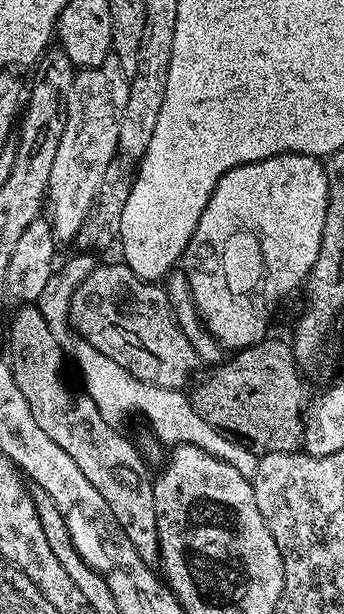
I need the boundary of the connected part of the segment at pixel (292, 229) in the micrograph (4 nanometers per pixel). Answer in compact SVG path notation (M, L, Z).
M282 153L269 159L254 161L248 165L238 165L229 170L217 183L205 211L201 211L201 219L197 223L197 231L189 239L187 249L181 262L182 272L187 274L187 282L191 288L191 297L207 330L217 338L220 345L231 351L248 349L268 336L267 328L271 325L271 316L275 313L279 301L283 301L295 288L302 286L311 273L313 263L317 263L317 255L321 251L321 235L325 231L325 215L327 214L327 170L324 162L317 157L304 153Z

